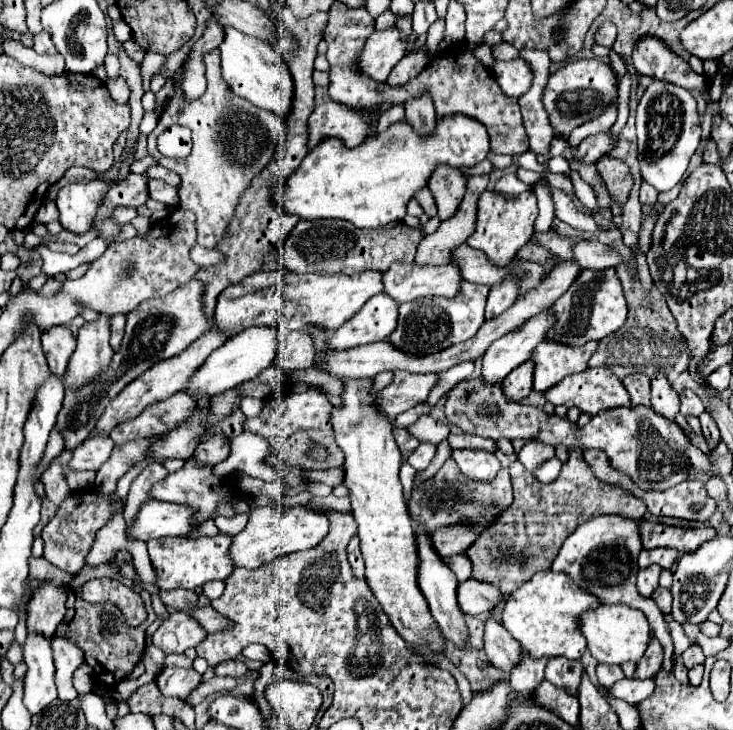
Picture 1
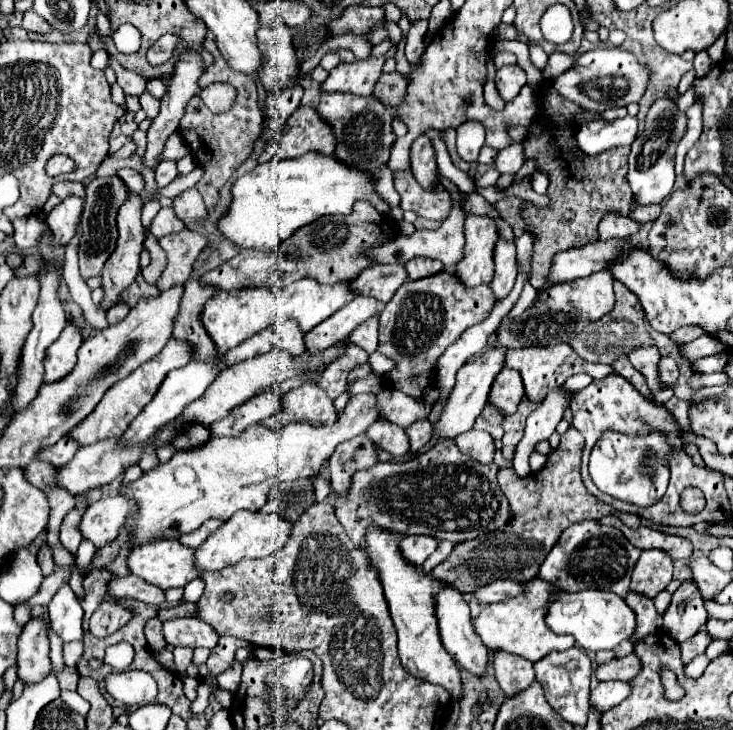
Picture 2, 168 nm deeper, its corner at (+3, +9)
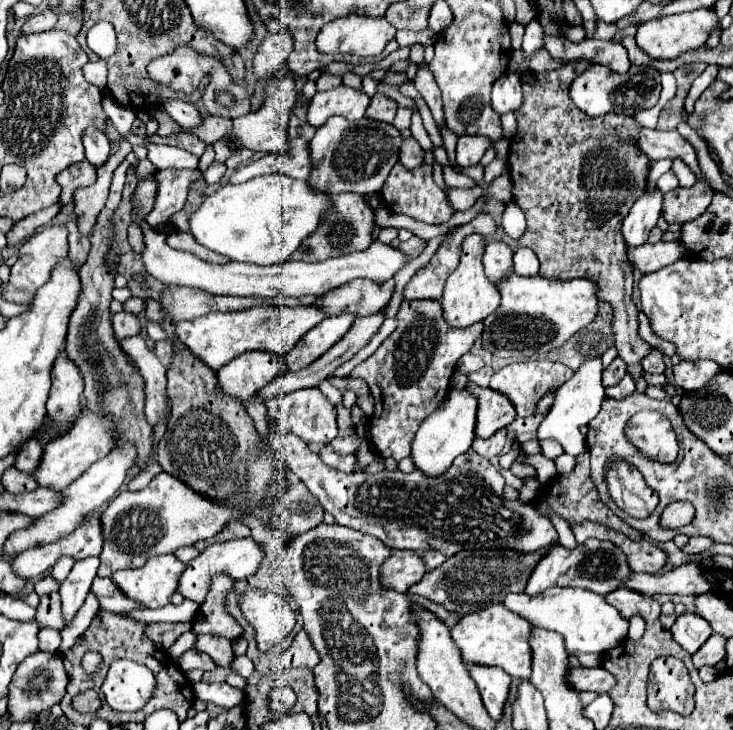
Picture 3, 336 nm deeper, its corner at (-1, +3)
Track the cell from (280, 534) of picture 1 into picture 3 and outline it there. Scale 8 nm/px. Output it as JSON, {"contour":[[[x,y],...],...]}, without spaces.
{"contour":[[[241,538],[241,540],[229,540],[229,542],[223,542],[223,544],[213,544],[211,548],[207,548],[205,552],[201,552],[195,560],[191,560],[185,568],[185,572],[181,574],[179,578],[179,586],[177,586],[177,592],[187,598],[187,600],[193,600],[197,604],[203,604],[207,592],[209,592],[209,584],[211,584],[211,578],[215,574],[227,574],[231,576],[233,580],[245,580],[249,578],[251,574],[255,574],[259,570],[259,564],[263,560],[263,550],[259,548],[259,544],[255,540],[249,540],[249,538]]]}

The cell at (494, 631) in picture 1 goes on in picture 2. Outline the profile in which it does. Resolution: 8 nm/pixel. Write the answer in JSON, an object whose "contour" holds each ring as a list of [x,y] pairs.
{"contour":[[[501,650],[499,654],[493,652],[493,670],[505,696],[515,696],[519,690],[525,690],[535,678],[533,662],[515,658],[515,654],[503,654]]]}

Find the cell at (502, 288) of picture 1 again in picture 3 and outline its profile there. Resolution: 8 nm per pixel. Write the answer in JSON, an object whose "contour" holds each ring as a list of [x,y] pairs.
{"contour":[[[489,242],[483,254],[483,268],[485,276],[491,282],[499,282],[513,274],[513,252],[505,242]]]}

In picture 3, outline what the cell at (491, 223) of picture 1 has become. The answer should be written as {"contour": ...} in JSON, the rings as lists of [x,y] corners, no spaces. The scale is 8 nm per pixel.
{"contour":[[[481,234],[467,236],[461,244],[459,266],[453,270],[453,274],[445,282],[441,308],[443,308],[443,318],[453,328],[467,328],[475,322],[481,322],[499,306],[499,292],[493,286],[493,282],[487,280],[487,276],[483,272],[483,264],[481,264],[483,250],[485,250],[485,242],[483,242]]]}

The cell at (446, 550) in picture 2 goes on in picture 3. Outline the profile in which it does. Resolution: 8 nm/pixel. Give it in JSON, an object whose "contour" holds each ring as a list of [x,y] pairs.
{"contour":[[[421,552],[421,558],[423,558],[423,562],[425,562],[425,568],[427,568],[427,570],[441,566],[441,564],[447,560],[447,556],[445,556],[445,554],[441,554],[441,552]]]}

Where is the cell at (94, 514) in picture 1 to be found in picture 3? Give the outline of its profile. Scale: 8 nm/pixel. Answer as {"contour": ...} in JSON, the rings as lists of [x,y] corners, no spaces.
{"contour":[[[45,576],[45,578],[41,578],[41,580],[35,584],[35,592],[37,592],[39,596],[51,594],[51,592],[55,592],[55,590],[57,590],[57,582],[55,582],[51,576]]]}

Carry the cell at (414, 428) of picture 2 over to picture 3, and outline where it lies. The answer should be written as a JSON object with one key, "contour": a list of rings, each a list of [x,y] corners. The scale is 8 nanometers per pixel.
{"contour":[[[405,300],[397,318],[397,330],[373,356],[353,370],[353,376],[363,378],[375,398],[375,412],[367,420],[373,448],[379,456],[391,456],[399,462],[411,454],[411,440],[423,418],[445,400],[443,394],[449,390],[449,378],[455,372],[455,364],[481,336],[483,322],[463,330],[451,328],[443,320],[441,304],[437,300]]]}

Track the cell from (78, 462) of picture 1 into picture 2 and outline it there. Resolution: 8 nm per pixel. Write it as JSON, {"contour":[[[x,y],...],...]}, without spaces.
{"contour":[[[61,438],[55,446],[49,446],[47,450],[43,450],[39,454],[39,458],[53,466],[65,466],[67,462],[71,462],[71,458],[75,456],[75,450],[79,450],[79,448],[81,446],[75,446],[75,442],[71,442],[71,438]]]}

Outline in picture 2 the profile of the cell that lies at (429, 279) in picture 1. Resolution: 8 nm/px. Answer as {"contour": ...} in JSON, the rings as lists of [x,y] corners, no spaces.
{"contour":[[[377,264],[365,268],[353,282],[353,288],[363,296],[373,296],[379,302],[387,304],[387,300],[395,294],[403,282],[407,282],[407,270],[403,264]]]}

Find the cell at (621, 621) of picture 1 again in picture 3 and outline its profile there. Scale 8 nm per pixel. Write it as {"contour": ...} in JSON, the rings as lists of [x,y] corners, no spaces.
{"contour":[[[549,588],[547,592],[539,596],[527,596],[527,594],[507,594],[503,600],[503,606],[513,610],[515,614],[523,616],[531,624],[557,632],[565,640],[567,650],[575,652],[597,652],[603,654],[609,648],[615,648],[619,640],[627,638],[629,622],[621,618],[621,614],[605,602],[603,596],[591,592],[591,590],[579,590],[579,588]]]}

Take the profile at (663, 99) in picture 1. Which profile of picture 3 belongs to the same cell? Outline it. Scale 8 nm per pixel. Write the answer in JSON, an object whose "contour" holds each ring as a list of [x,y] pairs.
{"contour":[[[645,190],[643,196],[633,204],[633,208],[629,210],[621,226],[627,250],[637,248],[639,244],[647,242],[651,228],[657,224],[661,216],[661,200],[663,200],[663,194],[659,190],[655,192]]]}

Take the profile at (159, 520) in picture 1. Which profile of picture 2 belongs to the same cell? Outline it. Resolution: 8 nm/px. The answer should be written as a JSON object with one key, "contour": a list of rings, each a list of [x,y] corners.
{"contour":[[[115,496],[93,502],[87,508],[79,528],[83,538],[89,538],[97,548],[101,548],[119,538],[119,530],[129,518],[135,518],[135,502],[131,502],[131,498]]]}

